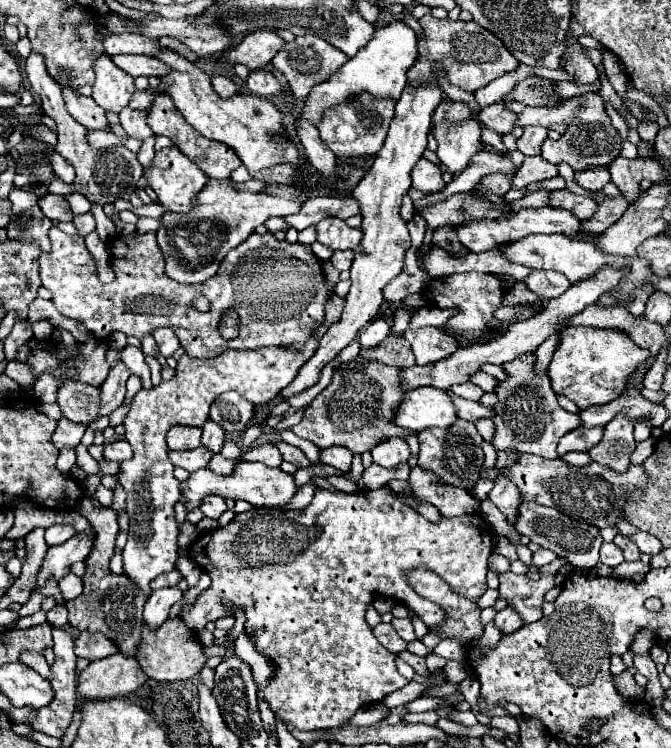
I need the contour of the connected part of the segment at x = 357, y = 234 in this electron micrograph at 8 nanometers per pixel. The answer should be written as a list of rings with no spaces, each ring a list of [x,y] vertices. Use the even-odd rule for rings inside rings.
[[[328,217],[316,225],[318,241],[330,249],[354,249],[362,241],[362,229],[348,227],[342,219]]]

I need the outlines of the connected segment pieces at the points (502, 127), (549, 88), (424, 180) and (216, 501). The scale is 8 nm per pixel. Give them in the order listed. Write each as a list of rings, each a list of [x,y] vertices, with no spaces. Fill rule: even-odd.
[[[504,97],[498,103],[482,109],[478,113],[478,123],[484,125],[484,127],[488,127],[488,129],[492,129],[492,131],[496,131],[498,135],[510,133],[514,129],[518,116],[516,113],[506,109],[506,102],[512,102],[512,99],[510,97]]]
[[[530,75],[524,81],[518,81],[508,95],[514,101],[524,103],[528,107],[558,105],[558,101],[564,101],[564,99],[556,93],[556,85],[558,83],[554,83],[550,79],[540,79],[536,75]]]
[[[424,157],[414,165],[410,177],[412,177],[412,187],[420,189],[420,191],[440,191],[446,185],[442,181],[440,169]]]
[[[210,495],[210,497],[206,497],[206,501],[202,501],[200,511],[202,511],[206,517],[210,517],[210,519],[218,519],[218,517],[226,511],[226,503],[224,503],[222,497]]]

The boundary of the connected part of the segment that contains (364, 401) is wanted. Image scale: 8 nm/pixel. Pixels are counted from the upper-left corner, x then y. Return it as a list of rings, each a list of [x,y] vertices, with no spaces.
[[[356,357],[334,371],[332,383],[306,407],[302,421],[294,425],[292,431],[302,439],[312,441],[318,449],[342,445],[352,453],[366,453],[384,439],[406,439],[408,431],[392,423],[392,411],[398,407],[402,395],[400,369]]]

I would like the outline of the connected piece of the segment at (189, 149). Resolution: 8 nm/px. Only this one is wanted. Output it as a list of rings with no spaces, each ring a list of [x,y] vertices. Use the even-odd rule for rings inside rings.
[[[156,95],[152,107],[148,109],[148,125],[152,127],[154,135],[166,135],[170,137],[176,147],[190,159],[194,161],[210,179],[230,179],[230,173],[242,165],[242,161],[238,161],[238,155],[228,147],[222,145],[218,141],[210,141],[204,139],[200,133],[194,133],[194,129],[190,129],[190,125],[186,125],[186,119],[182,117],[182,113],[178,113],[178,109],[174,107],[174,103],[170,101],[170,97],[166,95]]]

